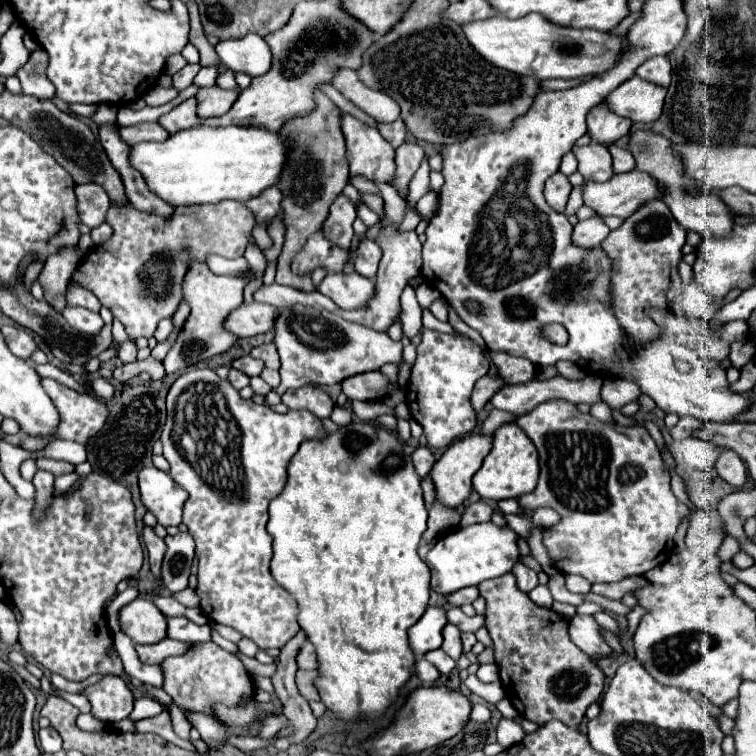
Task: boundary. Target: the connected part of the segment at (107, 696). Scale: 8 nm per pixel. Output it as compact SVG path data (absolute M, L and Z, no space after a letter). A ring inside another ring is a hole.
M103 676L97 684L87 686L85 694L91 702L91 712L103 722L119 722L133 710L133 692L121 676Z

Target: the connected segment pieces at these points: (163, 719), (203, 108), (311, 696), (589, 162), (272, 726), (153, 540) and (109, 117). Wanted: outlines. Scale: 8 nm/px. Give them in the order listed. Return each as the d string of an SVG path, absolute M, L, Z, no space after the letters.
M163 710L159 716L153 716L153 718L145 718L145 720L139 720L135 722L135 732L155 732L159 736L163 736L165 740L173 742L175 746L179 748L185 748L185 750L195 750L195 746L191 742L185 742L181 740L175 732L173 732L173 726L171 726L171 716L167 710Z
M209 86L201 88L197 92L197 114L201 118L211 118L211 116L223 116L233 102L239 96L239 88L235 90L223 90L219 86Z
M299 670L297 672L297 688L305 700L319 700L317 688L313 684L313 678L317 678L317 670Z
M591 142L587 146L573 146L573 154L579 162L579 172L587 182L605 182L613 176L611 154L603 144Z
M279 716L279 718L269 718L265 720L265 726L261 730L261 738L271 738L277 730L281 730L283 726L289 726L289 720L285 720L285 716Z
M143 526L143 532L141 532L143 540L145 540L145 546L147 546L147 552L149 552L149 562L151 562L151 572L159 578L159 568L161 568L161 560L163 560L163 554L165 554L165 542L163 538L159 538L155 534L155 530L151 526Z
M102 102L97 105L97 112L92 117L92 120L97 124L101 125L107 122L116 121L117 108L109 103Z

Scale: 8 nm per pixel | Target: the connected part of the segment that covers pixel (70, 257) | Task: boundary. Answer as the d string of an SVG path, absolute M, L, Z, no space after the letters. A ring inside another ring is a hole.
M63 248L59 254L47 258L39 274L39 284L43 286L45 300L57 312L65 308L65 290L71 274L77 270L79 260L79 248Z

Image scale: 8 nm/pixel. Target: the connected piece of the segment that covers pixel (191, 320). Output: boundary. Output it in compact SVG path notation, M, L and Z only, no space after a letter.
M191 260L189 270L183 280L183 300L189 304L191 314L179 332L179 340L169 350L169 354L163 360L165 372L177 372L191 364L197 364L201 360L209 360L217 354L227 352L231 346L237 344L237 336L231 332L225 332L225 316L233 312L233 308L239 308L243 302L243 291L246 286L244 278L239 276L219 276L209 270L207 264L201 264L197 260Z

